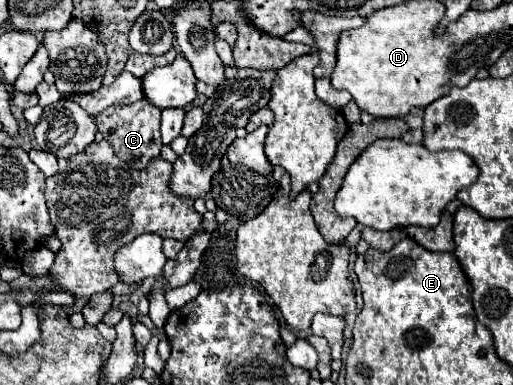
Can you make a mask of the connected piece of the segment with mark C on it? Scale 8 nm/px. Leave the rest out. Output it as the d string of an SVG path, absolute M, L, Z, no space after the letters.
M139 100L135 104L129 106L111 106L107 108L107 112L101 112L95 118L97 130L103 134L103 138L111 144L113 152L127 162L131 168L143 170L149 160L159 156L161 150L161 134L159 134L159 122L161 122L161 112L159 108L151 108L151 104L147 104L147 100Z

